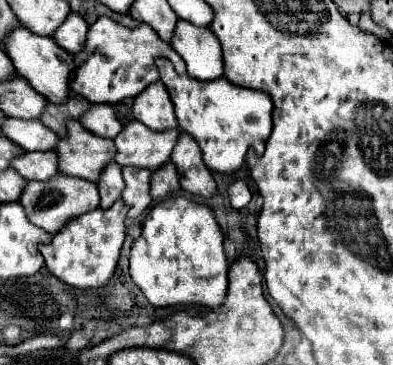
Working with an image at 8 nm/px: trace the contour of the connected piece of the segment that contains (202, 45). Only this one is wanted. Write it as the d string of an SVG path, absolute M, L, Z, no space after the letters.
M179 19L169 45L185 61L189 77L209 81L223 75L221 43L213 37L209 27L197 27Z

